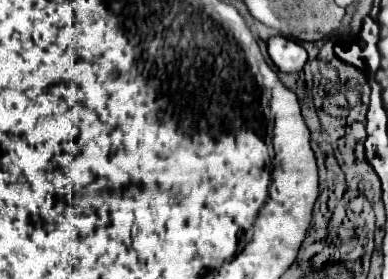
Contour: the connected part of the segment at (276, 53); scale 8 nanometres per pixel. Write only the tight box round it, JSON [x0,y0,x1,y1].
[269,36,307,74]

